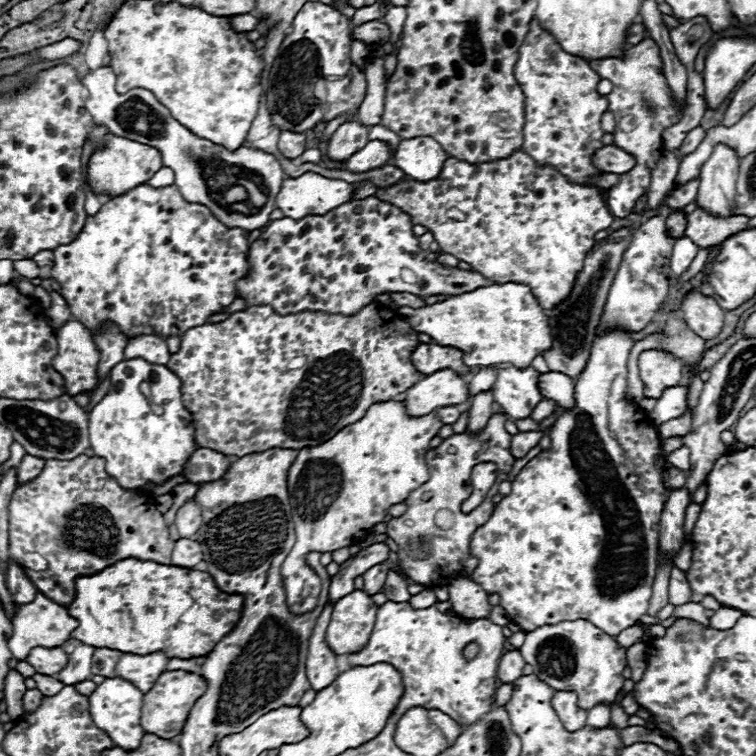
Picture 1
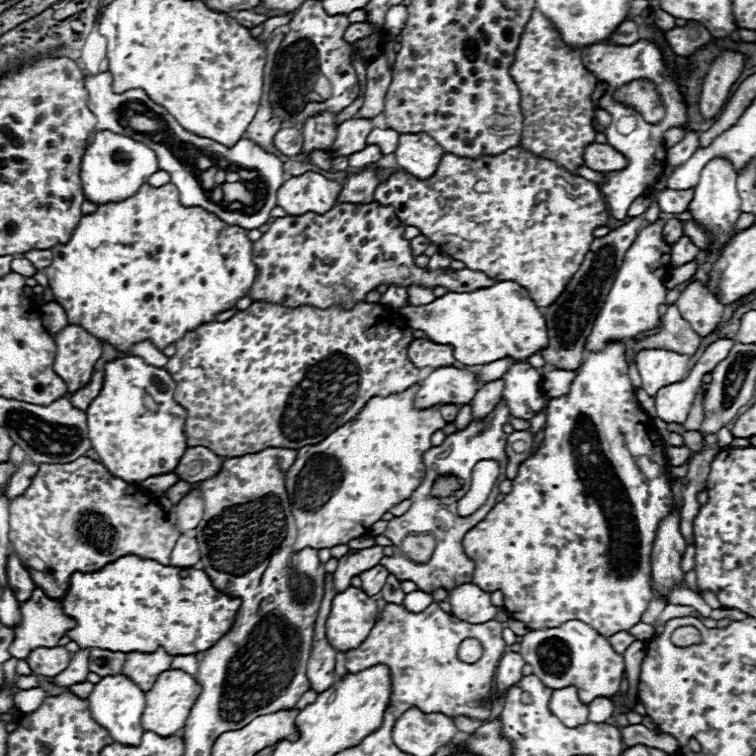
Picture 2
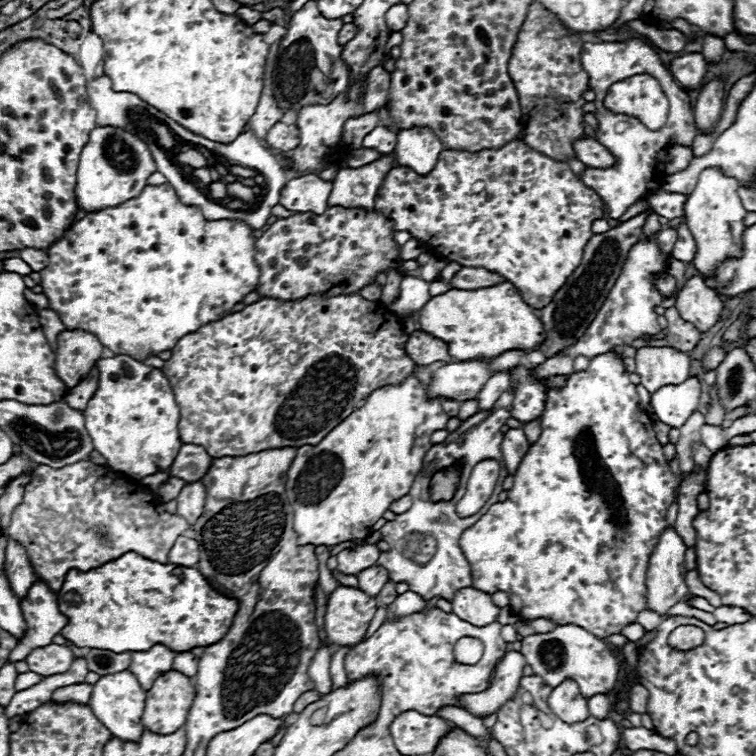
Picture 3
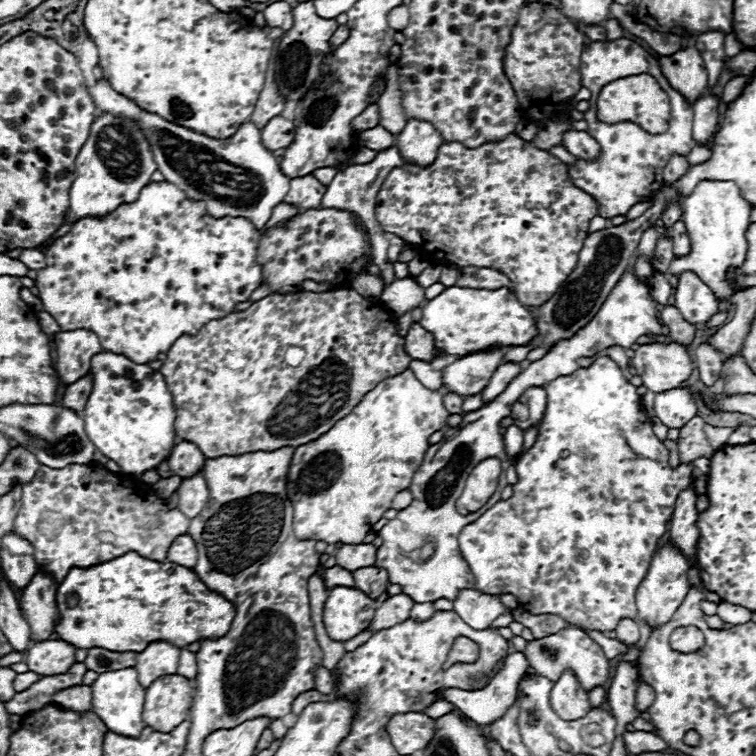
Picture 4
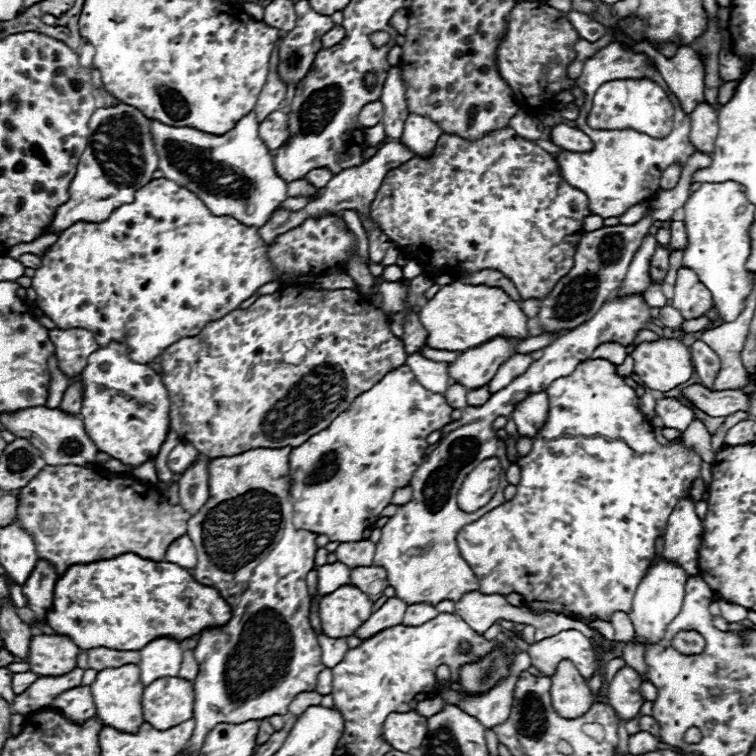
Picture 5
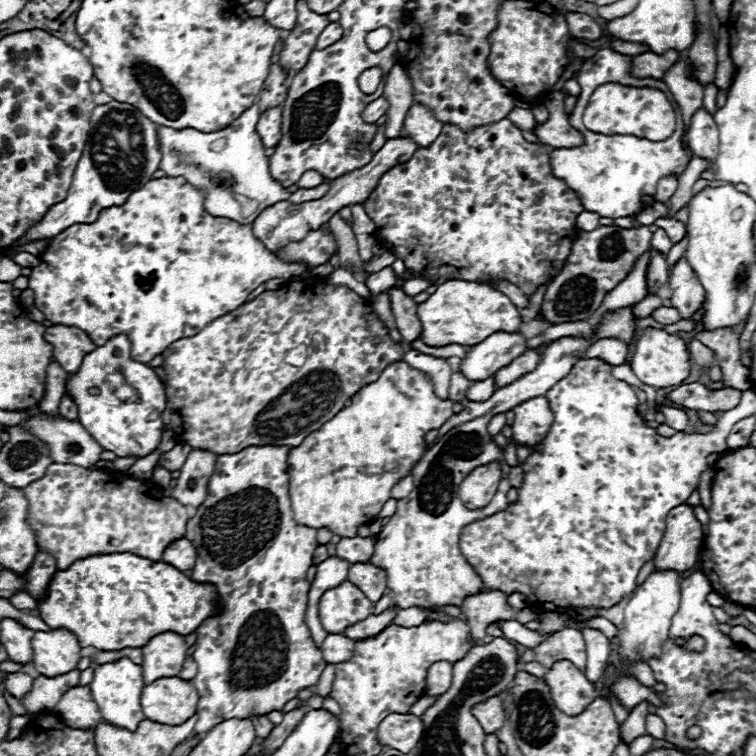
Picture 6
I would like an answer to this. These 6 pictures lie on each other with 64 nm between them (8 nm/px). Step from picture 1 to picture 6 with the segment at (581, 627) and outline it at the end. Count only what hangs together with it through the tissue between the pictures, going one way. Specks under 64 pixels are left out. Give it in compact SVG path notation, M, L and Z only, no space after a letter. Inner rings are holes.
M564 628L552 636L548 636L542 644L534 650L534 660L540 662L544 668L552 668L558 660L570 660L578 670L586 672L586 642L580 630Z

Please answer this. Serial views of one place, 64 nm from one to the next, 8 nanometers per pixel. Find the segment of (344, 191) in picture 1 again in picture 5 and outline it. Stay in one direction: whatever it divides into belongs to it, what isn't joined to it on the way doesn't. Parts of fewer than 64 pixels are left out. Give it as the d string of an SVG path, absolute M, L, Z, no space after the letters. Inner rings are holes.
M300 178L300 180L294 180L288 184L288 196L294 198L294 196L314 196L316 198L318 194L318 188L312 186L306 178Z

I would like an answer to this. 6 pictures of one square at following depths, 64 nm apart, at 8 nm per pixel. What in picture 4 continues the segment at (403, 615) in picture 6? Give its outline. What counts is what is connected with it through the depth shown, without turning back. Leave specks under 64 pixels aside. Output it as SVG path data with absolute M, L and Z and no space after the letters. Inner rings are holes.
M416 604L410 612L410 618L416 618L416 620L428 620L430 616L434 616L436 608L434 604Z

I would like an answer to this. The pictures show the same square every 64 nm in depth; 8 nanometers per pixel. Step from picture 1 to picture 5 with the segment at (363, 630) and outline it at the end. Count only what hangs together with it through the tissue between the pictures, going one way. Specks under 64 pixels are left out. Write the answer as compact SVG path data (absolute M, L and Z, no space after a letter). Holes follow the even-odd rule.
M340 586L320 600L322 630L330 638L352 636L374 612L374 602L356 586Z

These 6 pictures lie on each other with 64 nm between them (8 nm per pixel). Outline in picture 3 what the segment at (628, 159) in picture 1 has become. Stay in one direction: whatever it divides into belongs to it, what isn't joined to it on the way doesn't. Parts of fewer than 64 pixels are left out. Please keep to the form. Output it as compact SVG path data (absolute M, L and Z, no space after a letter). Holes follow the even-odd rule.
M584 138L574 142L574 150L578 160L590 168L610 168L616 164L614 154L594 138Z

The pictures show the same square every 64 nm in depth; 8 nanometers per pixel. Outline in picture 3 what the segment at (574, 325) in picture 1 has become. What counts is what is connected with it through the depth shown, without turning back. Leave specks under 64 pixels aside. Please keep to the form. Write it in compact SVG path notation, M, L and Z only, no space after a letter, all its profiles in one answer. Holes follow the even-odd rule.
M652 208L640 216L626 220L624 224L620 224L604 234L594 234L584 248L584 256L582 256L580 266L566 280L566 284L556 292L552 302L538 310L538 316L540 316L544 330L546 330L546 340L544 340L544 344L540 344L538 350L546 358L556 356L564 348L576 344L580 336L584 336L584 332L588 330L596 312L602 308L608 292L612 290L616 278L620 276L620 270L624 266L624 260L626 260L632 244L636 244L636 240L640 240L642 226L644 226L648 214L652 214Z

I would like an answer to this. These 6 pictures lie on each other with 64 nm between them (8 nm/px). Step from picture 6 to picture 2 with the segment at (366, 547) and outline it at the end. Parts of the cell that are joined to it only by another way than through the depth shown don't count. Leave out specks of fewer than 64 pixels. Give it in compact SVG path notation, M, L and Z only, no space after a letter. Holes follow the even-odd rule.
M370 546L364 550L356 550L346 554L344 558L338 560L338 570L332 574L334 576L334 588L336 592L348 590L352 584L352 576L358 576L366 572L368 568L376 566L384 558L384 548L382 546Z

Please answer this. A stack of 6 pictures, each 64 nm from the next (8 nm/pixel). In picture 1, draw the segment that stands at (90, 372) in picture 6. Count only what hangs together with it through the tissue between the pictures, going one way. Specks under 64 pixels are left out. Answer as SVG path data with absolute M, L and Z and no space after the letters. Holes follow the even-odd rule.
M142 358L134 360L124 360L116 364L110 372L110 392L104 396L100 404L92 408L88 414L90 420L90 446L94 448L94 454L104 458L106 462L106 472L126 490L142 492L148 482L152 484L164 484L172 476L180 476L184 472L184 466L192 452L198 448L194 442L194 426L192 426L192 412L182 404L182 382L180 378L166 366L162 364L150 364ZM148 382L150 384L150 396L144 396L140 390L140 384ZM154 406L164 408L164 414L156 414Z

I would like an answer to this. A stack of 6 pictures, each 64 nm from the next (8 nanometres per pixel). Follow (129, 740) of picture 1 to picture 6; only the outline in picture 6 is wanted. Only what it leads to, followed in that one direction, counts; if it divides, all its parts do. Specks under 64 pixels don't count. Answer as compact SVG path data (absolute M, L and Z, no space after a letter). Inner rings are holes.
M122 658L114 664L102 664L102 666L94 668L94 680L90 682L90 692L102 712L104 722L108 722L116 728L134 732L138 728L138 724L146 718L142 714L142 706L140 706L140 694L142 694L144 686L146 684L142 680L142 668L128 658Z

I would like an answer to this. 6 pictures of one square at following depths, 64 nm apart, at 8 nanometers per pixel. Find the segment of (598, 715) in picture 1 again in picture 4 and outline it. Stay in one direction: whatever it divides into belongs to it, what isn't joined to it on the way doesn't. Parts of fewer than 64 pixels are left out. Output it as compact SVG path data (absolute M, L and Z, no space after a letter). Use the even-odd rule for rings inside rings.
M594 688L590 692L590 706L592 708L602 708L604 702L606 702L606 696L608 696L608 690L606 688Z

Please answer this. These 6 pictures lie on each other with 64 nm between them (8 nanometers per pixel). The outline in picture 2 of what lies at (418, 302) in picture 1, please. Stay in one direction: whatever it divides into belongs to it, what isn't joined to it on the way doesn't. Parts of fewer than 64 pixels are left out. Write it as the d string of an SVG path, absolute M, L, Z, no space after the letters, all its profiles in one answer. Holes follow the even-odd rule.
M388 288L388 290L382 294L380 302L382 302L384 306L390 306L392 310L402 308L402 306L408 302L408 292L406 292L404 288Z

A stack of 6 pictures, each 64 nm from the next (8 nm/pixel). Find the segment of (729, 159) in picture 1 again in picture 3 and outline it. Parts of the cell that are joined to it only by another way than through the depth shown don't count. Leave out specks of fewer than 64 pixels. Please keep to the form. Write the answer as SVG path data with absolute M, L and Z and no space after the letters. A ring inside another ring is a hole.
M706 168L700 174L700 180L694 192L688 196L688 204L684 206L686 224L696 240L696 256L692 264L708 276L714 276L716 266L728 256L740 256L740 236L744 232L744 206L738 196L738 180L732 176L724 176L720 168Z

